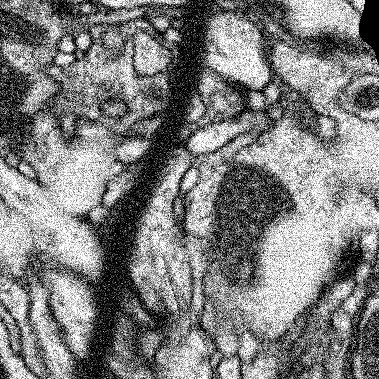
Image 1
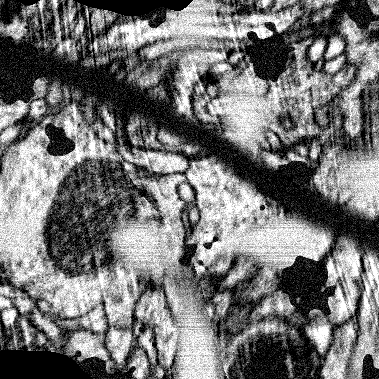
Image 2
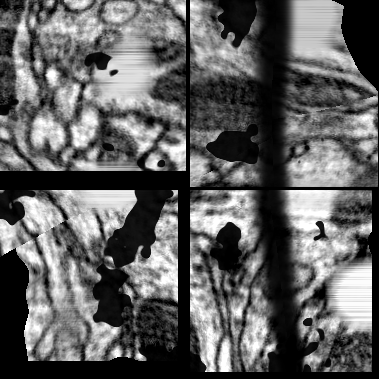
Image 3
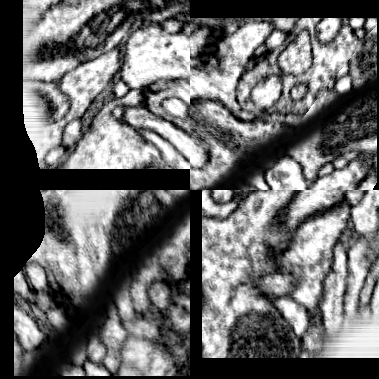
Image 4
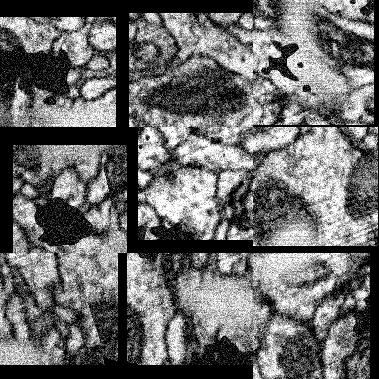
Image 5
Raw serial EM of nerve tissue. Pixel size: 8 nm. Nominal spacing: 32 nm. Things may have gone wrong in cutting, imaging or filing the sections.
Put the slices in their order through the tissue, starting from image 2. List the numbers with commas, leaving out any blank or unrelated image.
2, 1, 4, 5, 3

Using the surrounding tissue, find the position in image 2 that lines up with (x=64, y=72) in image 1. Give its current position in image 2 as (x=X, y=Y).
(x=329, y=83)

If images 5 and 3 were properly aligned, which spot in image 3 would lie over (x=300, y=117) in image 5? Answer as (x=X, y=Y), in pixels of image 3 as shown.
(x=297, y=136)

